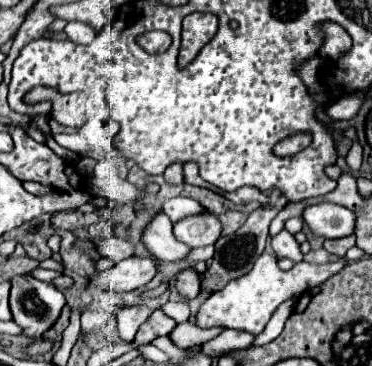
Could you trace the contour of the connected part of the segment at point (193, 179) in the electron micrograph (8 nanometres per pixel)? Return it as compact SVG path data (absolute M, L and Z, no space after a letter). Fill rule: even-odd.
M186 162L186 164L184 164L184 180L186 180L188 184L202 186L202 188L208 188L208 186L210 186L208 182L204 182L204 180L200 178L200 174L198 174L198 164L196 164L196 162Z

